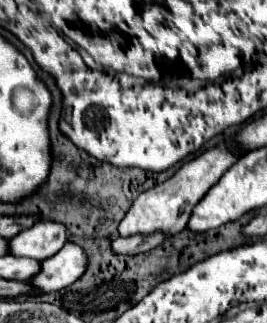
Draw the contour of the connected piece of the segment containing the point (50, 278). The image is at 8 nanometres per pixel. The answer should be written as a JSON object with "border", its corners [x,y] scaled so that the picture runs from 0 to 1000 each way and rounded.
{"border":[[[247,749],[225,780],[157,811],[150,848],[127,867],[112,867],[112,879],[142,885],[165,904],[255,892],[330,836],[330,817],[337,799],[315,780],[315,768],[277,749]]]}

